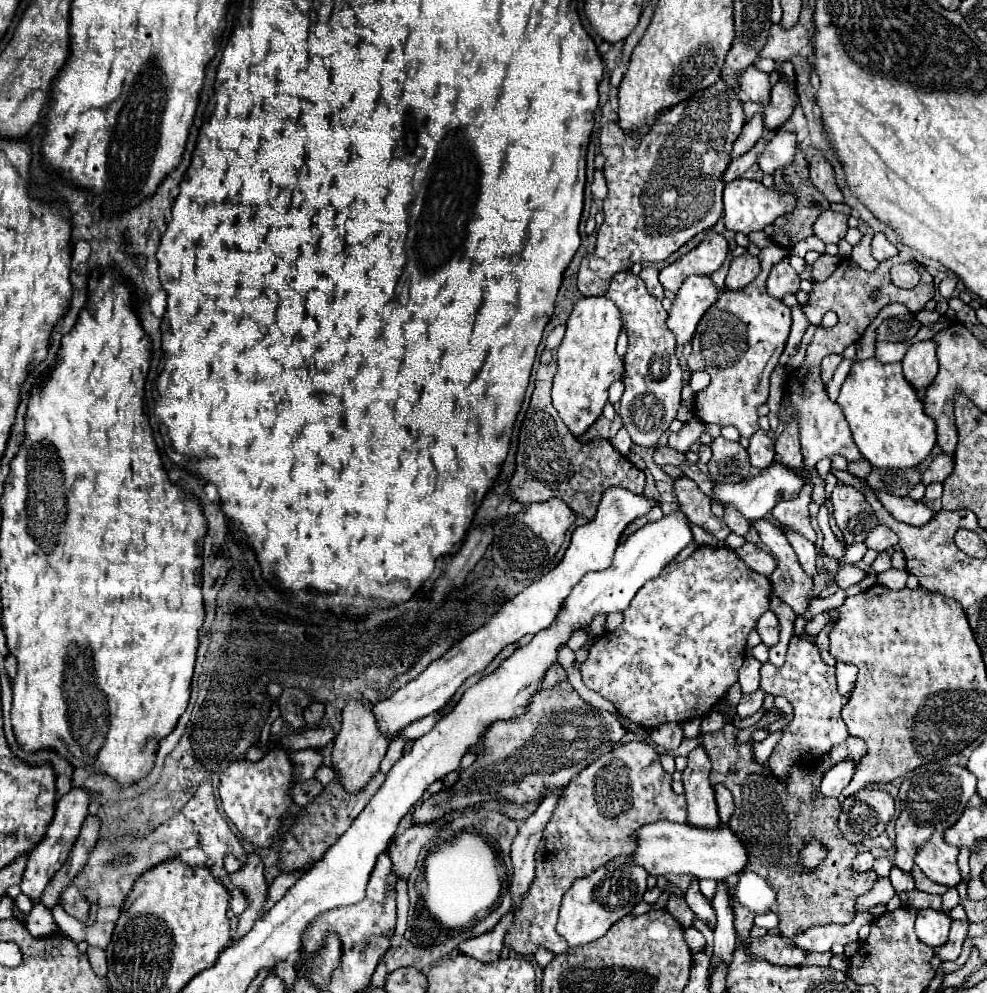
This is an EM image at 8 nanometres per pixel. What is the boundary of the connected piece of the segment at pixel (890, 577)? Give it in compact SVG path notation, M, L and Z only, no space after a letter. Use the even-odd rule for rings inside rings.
M889 568L887 572L877 574L877 580L879 580L879 584L883 584L883 586L887 586L891 590L901 590L901 588L905 588L907 572L905 570L893 570L893 568Z

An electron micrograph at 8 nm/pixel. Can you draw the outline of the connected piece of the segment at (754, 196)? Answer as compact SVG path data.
M739 178L739 180L733 180L733 182L725 184L723 204L725 204L723 222L725 222L727 230L749 234L749 232L755 232L755 230L763 230L765 226L773 224L779 216L785 216L785 214L793 212L797 200L795 200L795 196L791 196L791 192L781 194L777 188L765 188L757 180L749 180L749 178L741 180Z

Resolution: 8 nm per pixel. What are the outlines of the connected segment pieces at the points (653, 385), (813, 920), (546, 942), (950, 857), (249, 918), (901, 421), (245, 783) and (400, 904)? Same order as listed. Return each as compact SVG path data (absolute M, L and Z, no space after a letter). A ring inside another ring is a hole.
M625 270L615 274L611 280L605 298L615 302L621 312L623 326L627 328L629 346L623 356L625 374L623 384L625 392L621 396L621 418L631 440L639 446L655 446L663 432L669 430L669 424L675 420L681 404L681 388L689 382L691 372L683 370L675 348L675 336L667 328L667 312L661 302L651 296L639 276Z
M725 724L721 730L701 736L701 744L713 764L711 786L723 784L727 790L731 790L731 794L735 798L735 812L729 820L729 826L747 844L747 850L749 850L749 864L737 876L739 880L737 880L737 886L733 888L733 898L731 898L733 912L735 912L737 946L747 944L749 932L753 928L753 918L759 914L767 914L767 912L779 914L781 936L787 936L789 940L793 940L793 936L797 936L799 932L805 932L807 928L817 926L817 924L849 924L855 916L855 898L861 896L863 892L871 890L871 886L877 880L877 874L851 870L851 862L857 856L857 848L851 842L847 842L837 828L837 818L841 812L839 800L819 796L819 780L823 778L823 774L819 770L809 772L799 766L797 768L793 766L791 776L785 782L775 778L767 766L759 766L753 760L751 742L747 742L745 746L739 746L735 742L737 732L739 730L735 730L733 724ZM809 838L817 838L823 844L827 844L827 852L829 852L827 860L821 866L817 866L813 872L805 872L797 864L799 848L801 848L803 840L809 840Z
M645 742L621 744L579 772L543 830L543 840L535 852L535 878L505 934L505 946L521 956L535 954L539 948L553 954L565 952L569 944L555 932L555 924L561 898L569 890L571 880L589 876L617 856L631 856L635 852L631 836L643 824L657 820L687 822L685 796L677 796L671 790L671 782L671 774L663 770L659 754Z
M933 832L931 840L927 840L927 844L915 854L915 864L929 880L951 888L961 882L957 856L959 850L943 840L943 832Z
M247 854L247 864L245 868L241 868L239 872L231 874L231 882L245 892L249 906L247 910L239 916L239 926L237 930L231 934L231 942L239 940L241 936L245 936L245 932L255 924L257 918L261 918L261 906L267 900L267 884L263 878L263 862L259 860L259 854Z
M875 358L855 362L841 386L837 404L849 422L859 452L875 468L913 468L931 454L937 442L935 420L923 412L923 400L907 384L901 362L881 364Z
M271 750L259 762L251 760L233 762L221 774L219 784L225 814L243 834L243 838L253 842L257 848L267 848L271 846L273 834L281 826L281 820L287 816L287 810L293 802L289 796L291 784L293 784L293 766L283 750Z
M401 880L401 882L397 882L397 928L395 928L397 936L403 936L403 932L407 928L407 908L409 908L407 882Z

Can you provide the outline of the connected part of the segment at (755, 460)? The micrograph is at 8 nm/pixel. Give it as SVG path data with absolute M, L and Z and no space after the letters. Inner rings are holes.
M771 429L767 434L765 434L765 430L757 430L757 432L753 434L747 452L749 452L751 464L753 464L755 468L763 470L763 468L767 468L767 466L775 460L775 450L773 450L773 442L771 442L774 435L775 432Z

